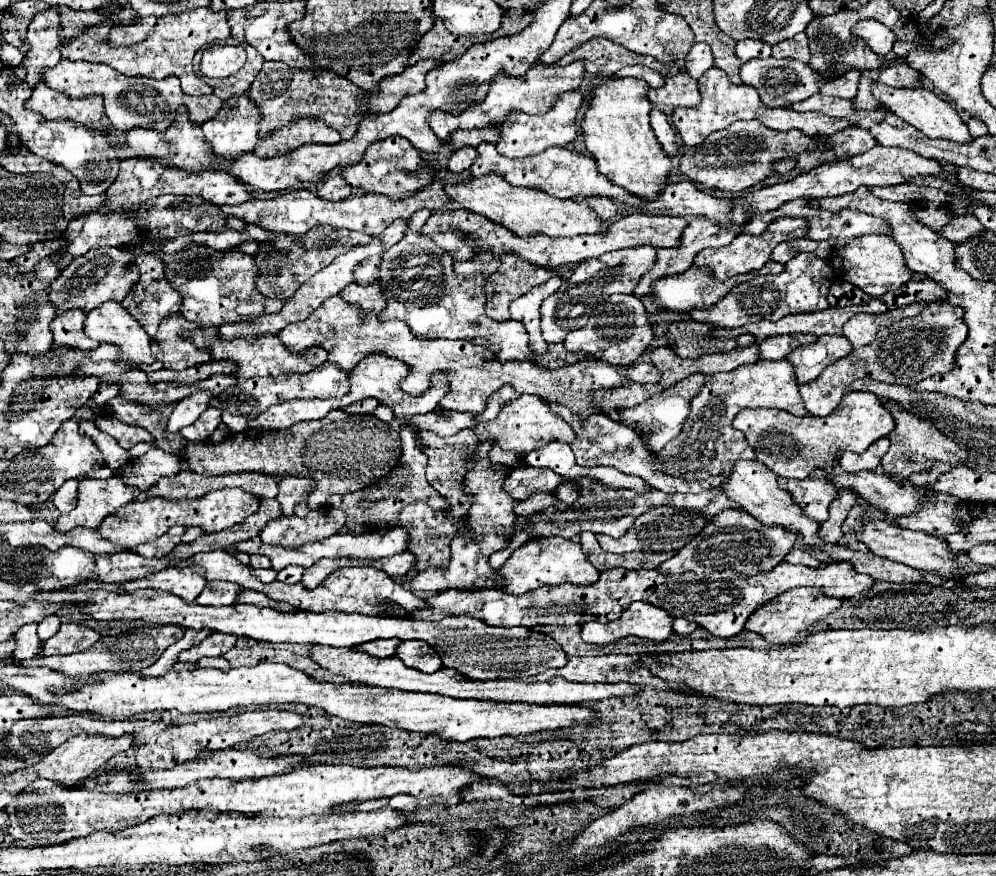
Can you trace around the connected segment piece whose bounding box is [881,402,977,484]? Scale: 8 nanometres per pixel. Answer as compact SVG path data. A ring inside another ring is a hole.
M883 402L883 404L885 404L885 406L889 408L889 412L891 412L893 420L895 420L895 428L893 428L893 432L887 436L887 438L891 440L891 448L889 448L889 452L883 456L881 470L883 470L887 476L891 476L895 482L903 484L907 476L911 476L913 472L923 472L923 470L927 470L935 460L951 462L951 464L963 464L963 462L967 462L969 466L977 466L975 462L969 460L965 448L961 448L959 444L955 444L951 438L943 436L929 420L923 420L923 418L919 418L919 416L915 416L915 414L903 410L903 408L899 408L899 404L895 404L895 402Z

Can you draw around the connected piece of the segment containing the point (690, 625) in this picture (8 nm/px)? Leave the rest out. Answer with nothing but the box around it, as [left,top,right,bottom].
[673,618,697,636]

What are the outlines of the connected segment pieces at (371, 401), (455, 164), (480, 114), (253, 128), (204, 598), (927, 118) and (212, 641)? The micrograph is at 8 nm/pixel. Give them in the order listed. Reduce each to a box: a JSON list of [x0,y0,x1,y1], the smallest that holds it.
[[345,398,379,414],[447,146,475,174],[427,62,585,142],[201,94,263,160],[195,582,243,606],[871,82,971,142],[177,632,237,662]]

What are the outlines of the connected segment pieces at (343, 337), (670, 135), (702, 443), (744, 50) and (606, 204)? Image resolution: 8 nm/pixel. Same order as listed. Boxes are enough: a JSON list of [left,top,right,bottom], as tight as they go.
[[279,296,659,416],[651,108,677,156],[653,360,807,478],[735,39,771,62],[587,198,617,222]]

